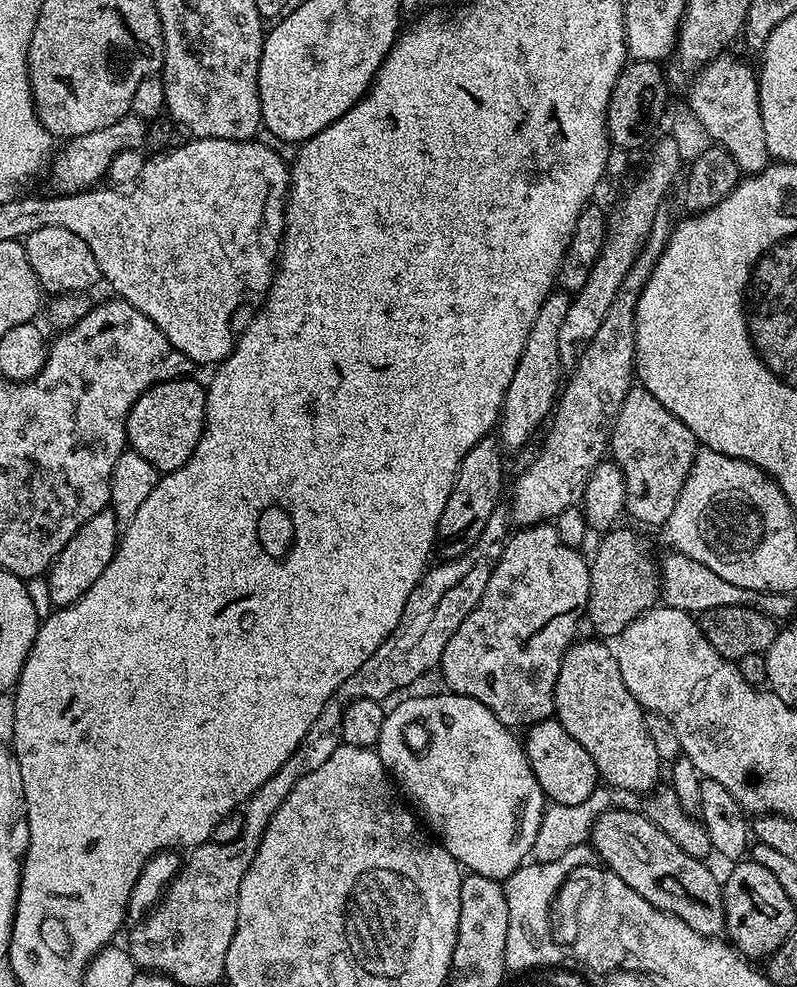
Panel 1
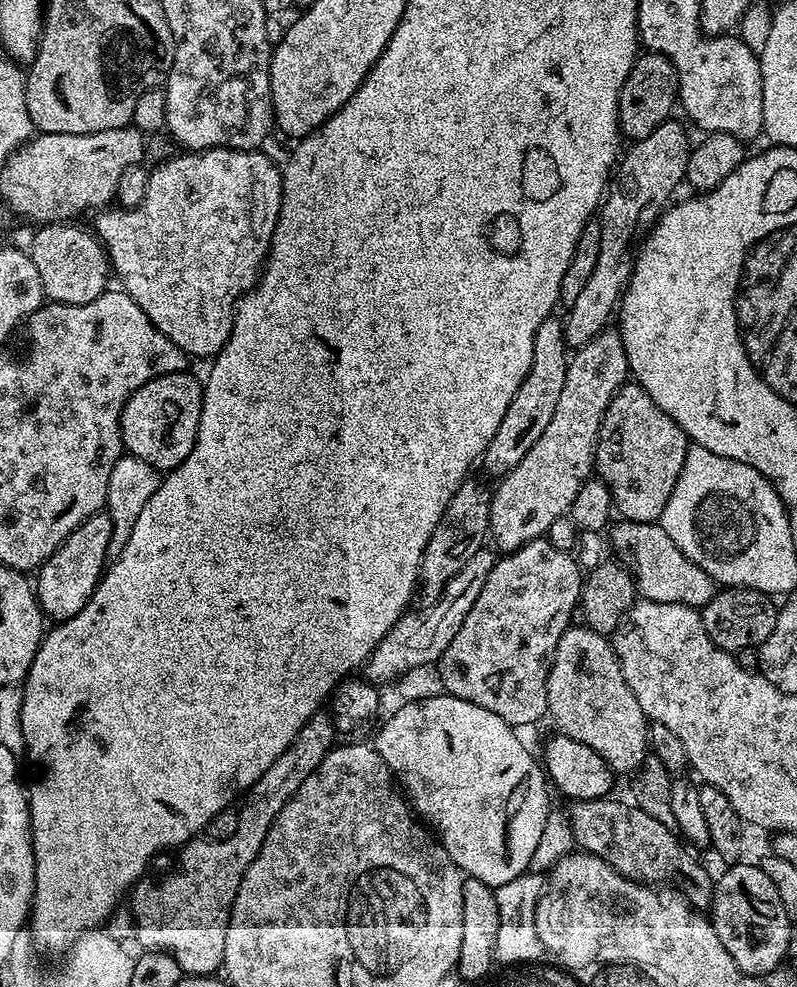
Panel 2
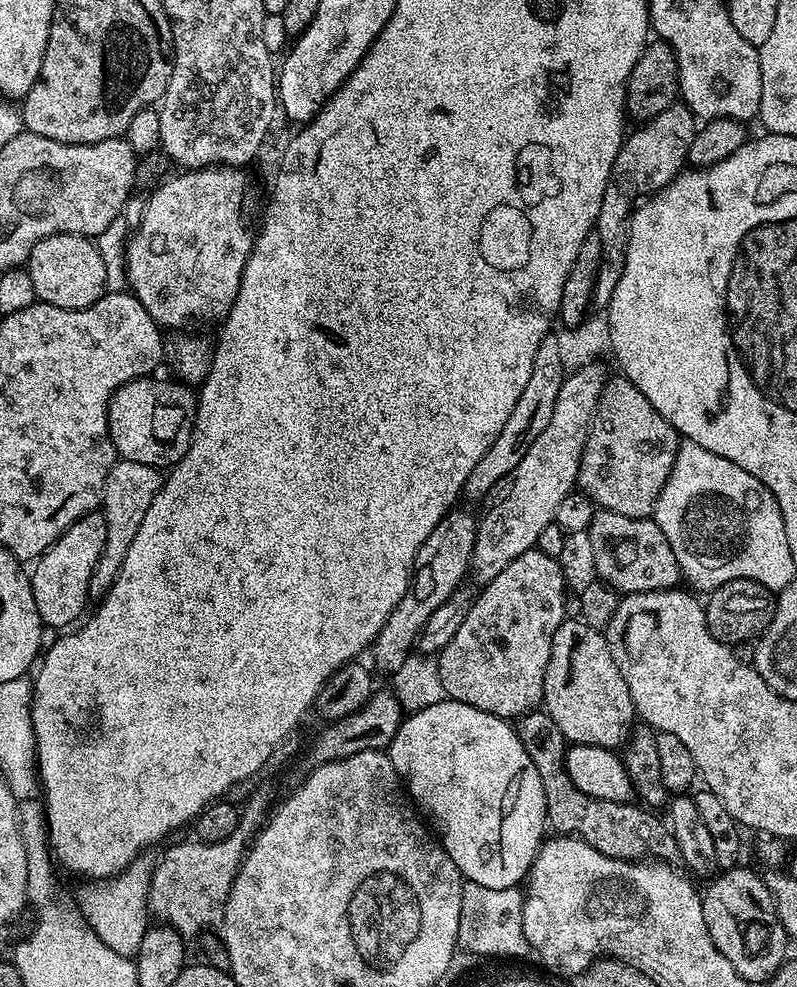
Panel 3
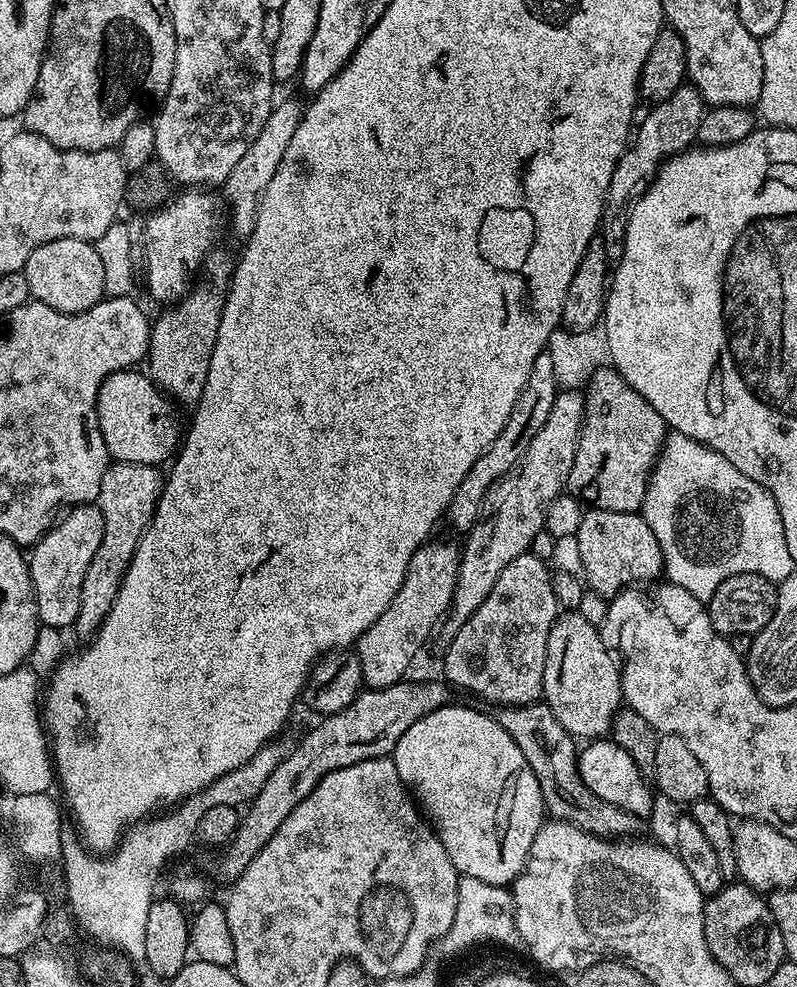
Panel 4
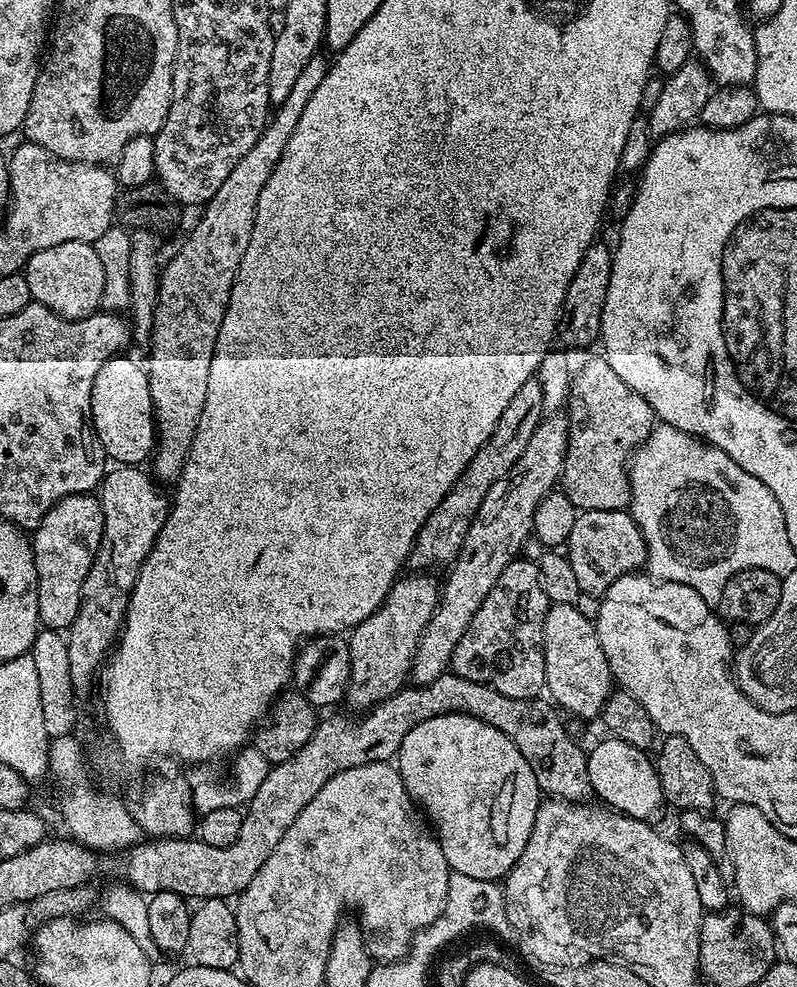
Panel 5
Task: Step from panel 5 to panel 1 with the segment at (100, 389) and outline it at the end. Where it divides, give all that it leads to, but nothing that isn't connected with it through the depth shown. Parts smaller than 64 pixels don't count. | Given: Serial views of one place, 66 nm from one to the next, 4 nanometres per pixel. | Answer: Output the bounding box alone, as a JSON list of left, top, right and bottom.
[126,378,207,474]

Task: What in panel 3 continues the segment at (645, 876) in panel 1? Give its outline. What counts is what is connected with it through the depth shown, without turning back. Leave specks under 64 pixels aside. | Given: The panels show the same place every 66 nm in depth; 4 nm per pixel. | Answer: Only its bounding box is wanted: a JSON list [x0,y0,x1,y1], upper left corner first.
[518,710,677,862]

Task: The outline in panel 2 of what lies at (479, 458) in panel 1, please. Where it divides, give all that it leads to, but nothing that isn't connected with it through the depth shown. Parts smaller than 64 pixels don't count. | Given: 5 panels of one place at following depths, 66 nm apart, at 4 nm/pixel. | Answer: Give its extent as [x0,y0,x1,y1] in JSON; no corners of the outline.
[418,478,492,605]

